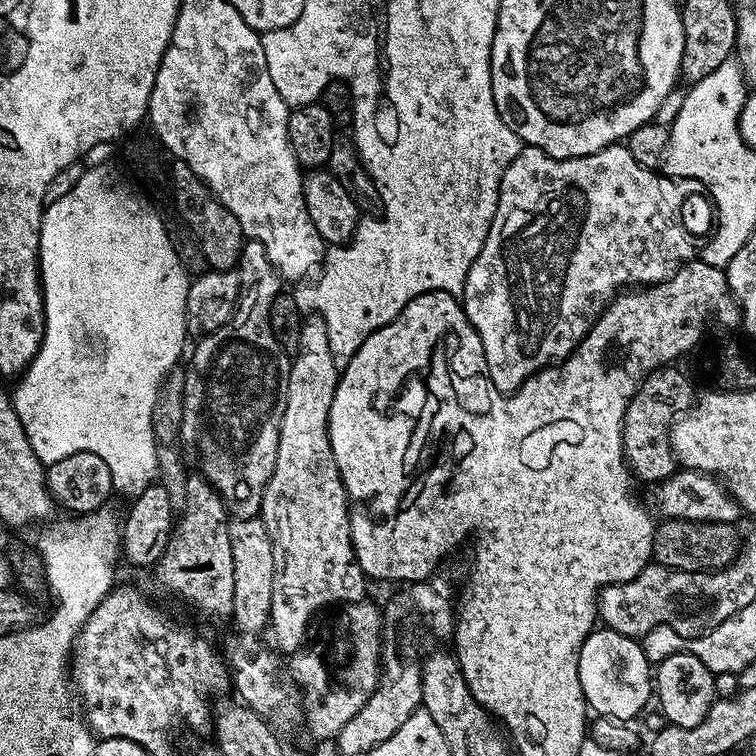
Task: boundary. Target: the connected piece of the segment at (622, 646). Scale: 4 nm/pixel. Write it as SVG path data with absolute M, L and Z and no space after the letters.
M603 626L597 627L582 644L578 654L578 678L589 709L596 716L635 721L635 716L648 708L648 699L651 701L654 696L654 668L646 658L643 643L635 636L618 634Z

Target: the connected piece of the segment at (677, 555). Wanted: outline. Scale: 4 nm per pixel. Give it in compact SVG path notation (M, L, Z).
M669 519L663 523L656 529L652 547L652 560L659 567L673 572L714 572L718 568L727 568L740 553L742 536L736 533L736 524Z

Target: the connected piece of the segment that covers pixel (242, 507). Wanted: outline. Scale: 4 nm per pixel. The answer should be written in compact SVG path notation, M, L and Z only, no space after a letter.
M249 239L244 245L240 262L238 265L238 275L240 278L240 300L233 310L232 316L229 316L226 323L217 330L217 332L209 332L203 337L204 340L192 352L192 361L189 362L188 368L184 372L184 409L182 410L182 434L180 435L180 443L189 453L196 455L196 460L200 463L199 471L204 479L209 480L214 486L214 490L224 500L224 505L228 507L229 513L235 519L250 519L259 517L264 506L264 491L270 482L270 478L274 474L274 462L278 458L278 440L280 438L280 427L282 426L282 414L286 406L286 390L288 389L288 375L292 369L289 353L285 352L283 346L278 342L278 338L274 338L272 327L270 326L270 306L274 302L274 298L281 295L282 277L279 272L273 268L270 258L266 254L266 246L262 246L262 242Z

